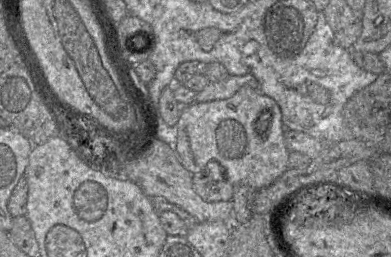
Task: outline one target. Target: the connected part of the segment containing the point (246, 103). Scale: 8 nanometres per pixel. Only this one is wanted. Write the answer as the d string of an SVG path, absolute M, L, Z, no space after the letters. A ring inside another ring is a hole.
M242 86L228 99L184 106L176 128L174 151L183 167L192 174L203 170L210 161L215 161L224 169L225 178L233 186L260 190L288 169L290 151L284 142L285 128L280 107L258 89ZM264 111L270 112L270 118L267 131L260 134L255 123Z

